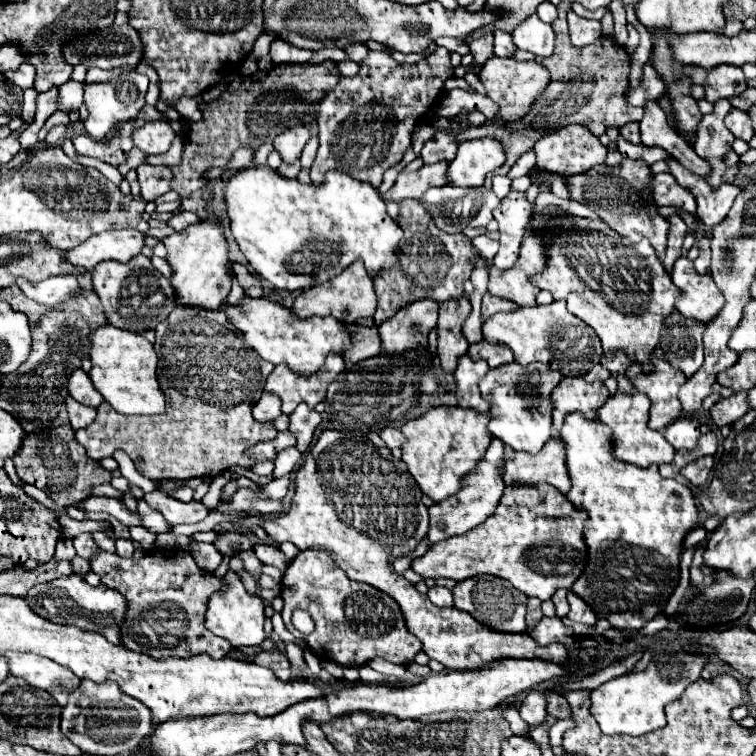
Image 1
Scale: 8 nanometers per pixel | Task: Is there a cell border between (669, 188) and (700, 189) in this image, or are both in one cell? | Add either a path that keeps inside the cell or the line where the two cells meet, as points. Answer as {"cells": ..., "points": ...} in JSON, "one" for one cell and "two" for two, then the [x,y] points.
{"cells":"two","points":[[671,173],[679,185],[688,189],[695,196],[697,202],[697,212],[695,215]]}

